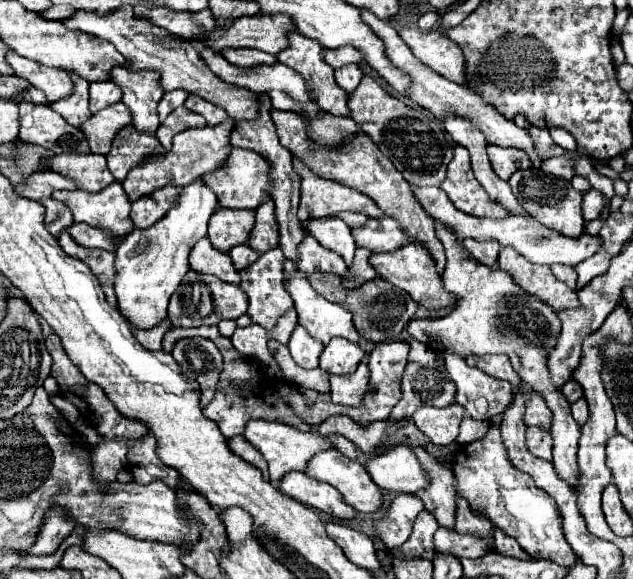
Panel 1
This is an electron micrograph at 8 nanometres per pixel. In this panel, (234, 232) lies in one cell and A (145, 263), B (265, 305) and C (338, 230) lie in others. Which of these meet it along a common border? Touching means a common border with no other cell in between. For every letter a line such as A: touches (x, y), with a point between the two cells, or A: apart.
A: touches (208, 220)
B: apart
C: apart

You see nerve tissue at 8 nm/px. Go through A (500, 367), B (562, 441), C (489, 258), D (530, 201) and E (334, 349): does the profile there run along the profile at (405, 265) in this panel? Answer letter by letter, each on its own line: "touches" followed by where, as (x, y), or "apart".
A: apart
B: touches (449, 290)
C: apart
D: apart
E: apart

